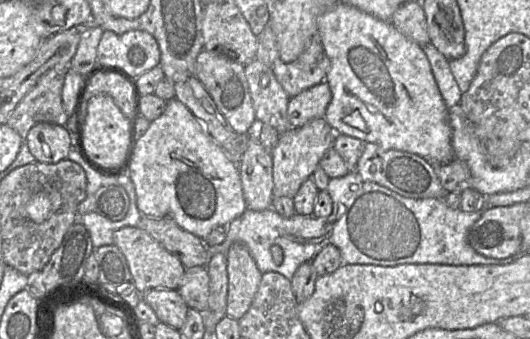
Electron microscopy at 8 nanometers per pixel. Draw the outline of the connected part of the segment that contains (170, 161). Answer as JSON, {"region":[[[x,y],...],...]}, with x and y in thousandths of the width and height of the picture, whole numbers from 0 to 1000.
{"region":[[[332,286],[315,298],[309,330],[258,410],[240,510],[255,549],[258,614],[270,637],[321,646],[381,708],[404,673],[428,667],[466,617],[451,490],[432,472],[385,372]]]}

